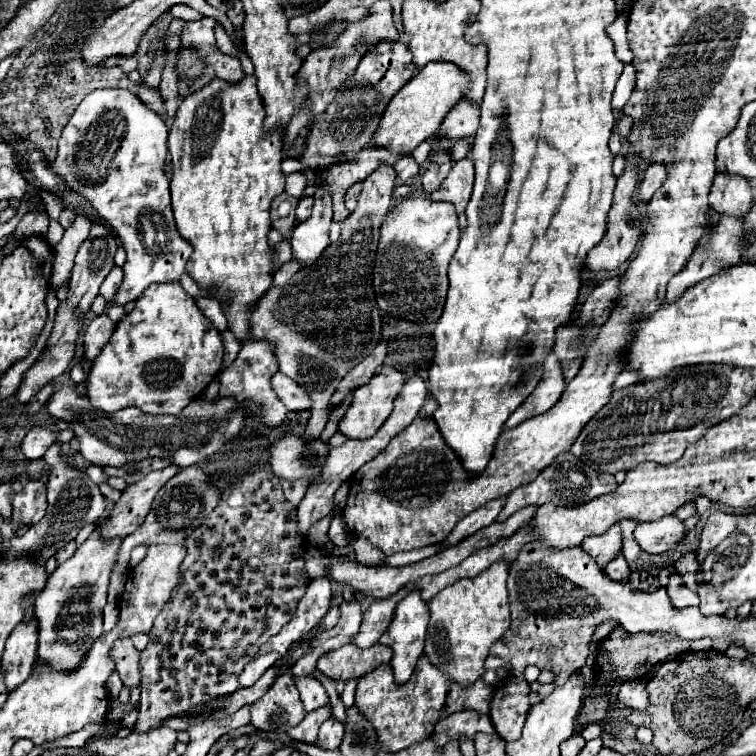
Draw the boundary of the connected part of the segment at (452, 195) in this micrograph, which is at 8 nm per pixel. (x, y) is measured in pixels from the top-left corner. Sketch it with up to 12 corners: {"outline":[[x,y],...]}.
{"outline":[[474,162],[452,166],[432,200],[452,202],[466,226],[466,206],[474,186]]}

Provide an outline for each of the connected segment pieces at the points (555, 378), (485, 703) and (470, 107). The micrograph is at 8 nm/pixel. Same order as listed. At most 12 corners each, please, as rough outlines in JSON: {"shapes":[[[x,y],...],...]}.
{"shapes":[[[546,358],[538,386],[506,420],[514,428],[548,412],[564,392],[560,358]],[[478,680],[468,688],[450,684],[446,714],[488,714],[494,686]],[[458,102],[434,140],[474,136],[480,106]]]}

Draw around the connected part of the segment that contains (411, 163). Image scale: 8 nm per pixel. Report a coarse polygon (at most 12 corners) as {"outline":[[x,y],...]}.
{"outline":[[412,156],[394,162],[398,178],[408,180],[420,172]]}

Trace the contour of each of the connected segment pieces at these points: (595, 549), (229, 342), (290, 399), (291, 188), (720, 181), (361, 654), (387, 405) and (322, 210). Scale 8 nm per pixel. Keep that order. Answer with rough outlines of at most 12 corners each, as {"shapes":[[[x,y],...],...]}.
{"shapes":[[[620,526],[590,536],[582,550],[604,570],[622,552]],[[228,329],[221,333],[224,346],[223,371],[236,359],[241,349]],[[278,372],[272,388],[292,412],[312,410],[308,392]],[[302,172],[286,176],[286,192],[300,198],[306,186]],[[716,174],[710,208],[744,216],[754,198],[748,180]],[[346,644],[318,660],[330,680],[362,678],[390,664],[392,650]],[[384,368],[360,386],[338,432],[366,440],[390,416],[406,374]],[[314,194],[312,216],[292,234],[294,258],[310,266],[330,244],[332,194]]]}

